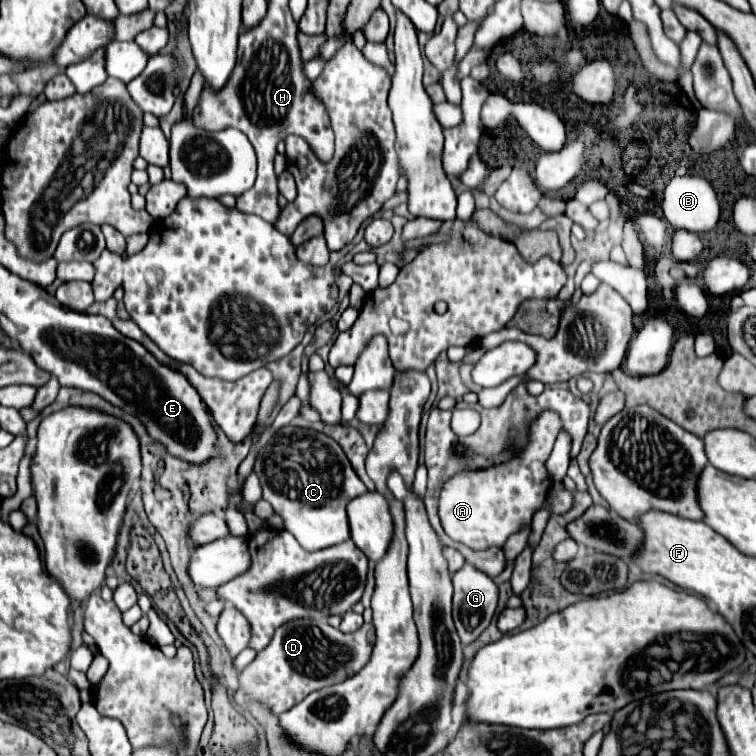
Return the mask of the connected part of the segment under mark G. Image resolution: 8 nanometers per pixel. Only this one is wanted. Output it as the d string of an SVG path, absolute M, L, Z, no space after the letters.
M463 565L463 569L459 569L455 575L453 575L453 587L455 587L455 593L453 593L453 621L455 621L455 627L457 627L457 633L461 637L461 643L467 645L471 641L475 641L483 629L487 629L495 609L497 609L497 597L499 597L499 591L497 591L497 585L491 581L491 577L487 577L485 573L477 571L475 567L471 565Z

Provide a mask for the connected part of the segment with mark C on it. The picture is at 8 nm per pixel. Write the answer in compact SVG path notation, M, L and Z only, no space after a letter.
M285 425L273 437L267 435L261 441L253 471L263 487L263 499L273 505L283 519L283 527L303 549L319 551L349 539L345 507L353 497L367 493L367 487L351 469L347 455L335 439L307 431L315 429Z

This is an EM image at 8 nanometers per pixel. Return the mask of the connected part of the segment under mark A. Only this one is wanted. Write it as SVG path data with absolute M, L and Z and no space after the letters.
M545 409L531 423L529 443L517 457L503 465L495 465L495 469L479 469L475 473L457 473L451 477L451 481L443 485L439 497L439 519L443 531L453 541L471 549L489 549L503 547L513 533L529 527L533 515L543 507L551 487L545 461L551 455L559 431L559 413Z

